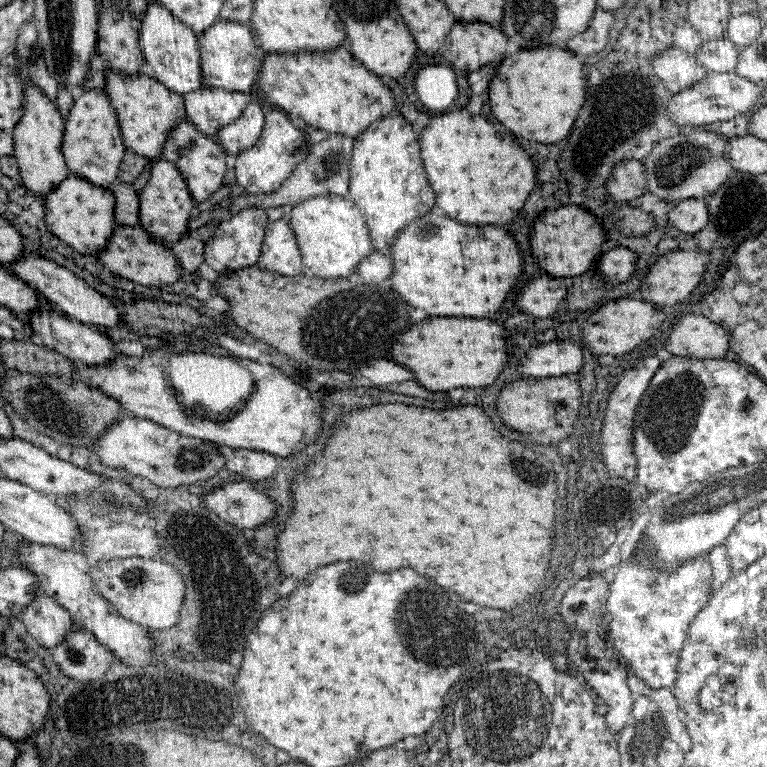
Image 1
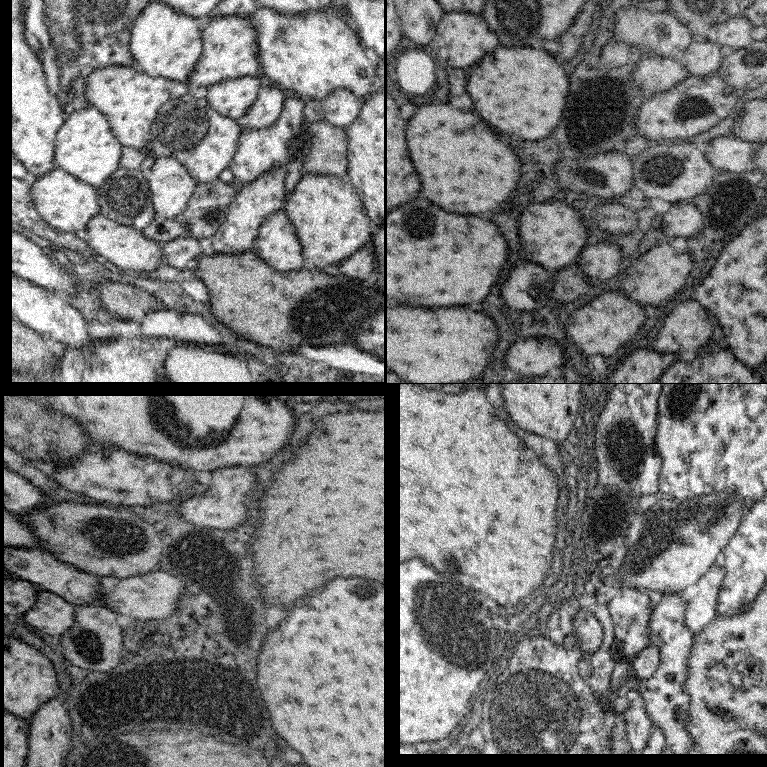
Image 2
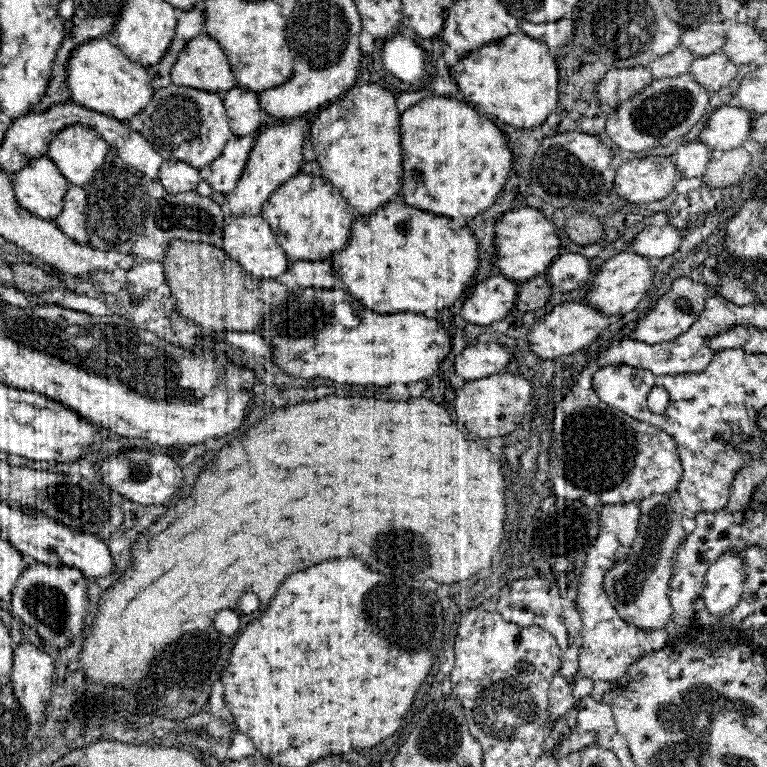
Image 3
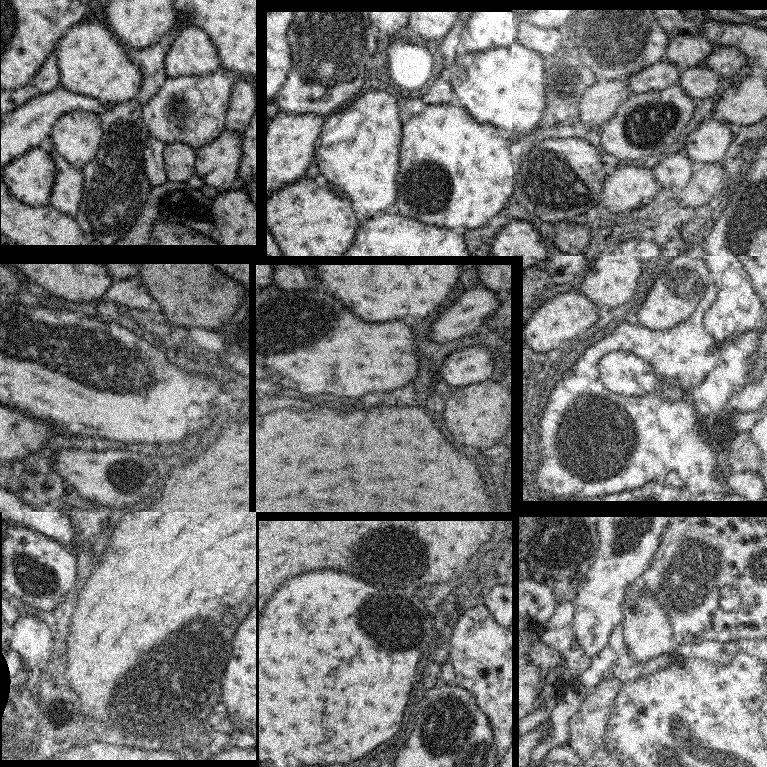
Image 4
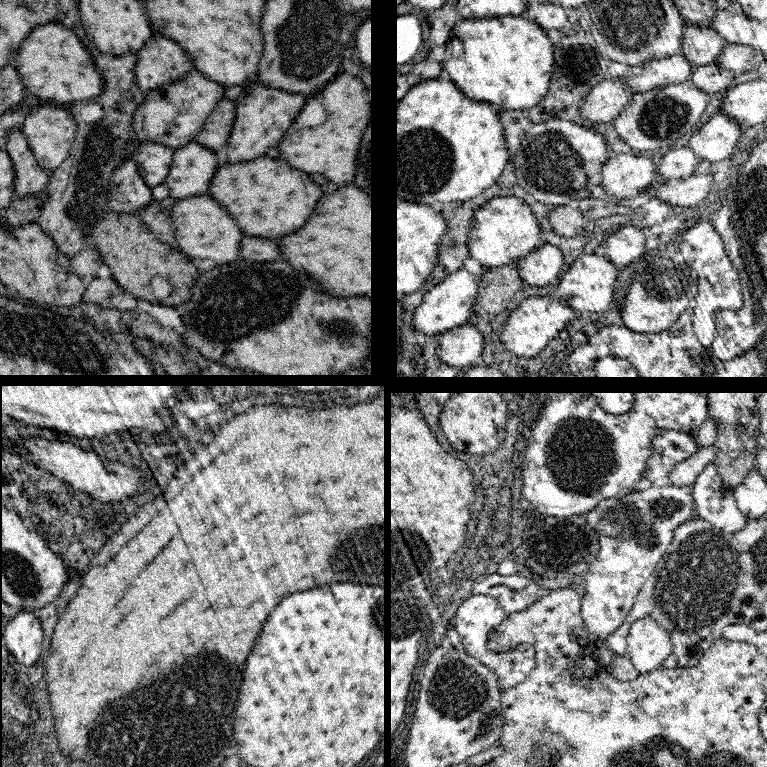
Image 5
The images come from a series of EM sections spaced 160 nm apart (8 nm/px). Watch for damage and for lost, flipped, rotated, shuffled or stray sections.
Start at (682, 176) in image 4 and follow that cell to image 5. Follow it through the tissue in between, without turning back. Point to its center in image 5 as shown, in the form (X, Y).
(682, 164)

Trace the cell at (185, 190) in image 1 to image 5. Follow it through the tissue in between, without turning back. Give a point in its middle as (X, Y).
(153, 161)

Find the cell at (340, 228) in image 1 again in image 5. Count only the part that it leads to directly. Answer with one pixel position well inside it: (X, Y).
(272, 199)

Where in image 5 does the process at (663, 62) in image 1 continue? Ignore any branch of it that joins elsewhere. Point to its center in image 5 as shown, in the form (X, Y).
(600, 107)

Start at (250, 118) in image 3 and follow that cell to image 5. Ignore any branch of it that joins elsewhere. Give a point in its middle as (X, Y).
(216, 135)

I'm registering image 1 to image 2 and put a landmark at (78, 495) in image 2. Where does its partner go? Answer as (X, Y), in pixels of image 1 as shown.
(62, 456)

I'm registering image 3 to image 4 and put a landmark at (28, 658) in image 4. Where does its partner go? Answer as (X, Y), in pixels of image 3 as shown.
(27, 665)

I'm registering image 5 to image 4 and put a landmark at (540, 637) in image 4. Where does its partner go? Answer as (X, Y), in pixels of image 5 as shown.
(542, 625)

